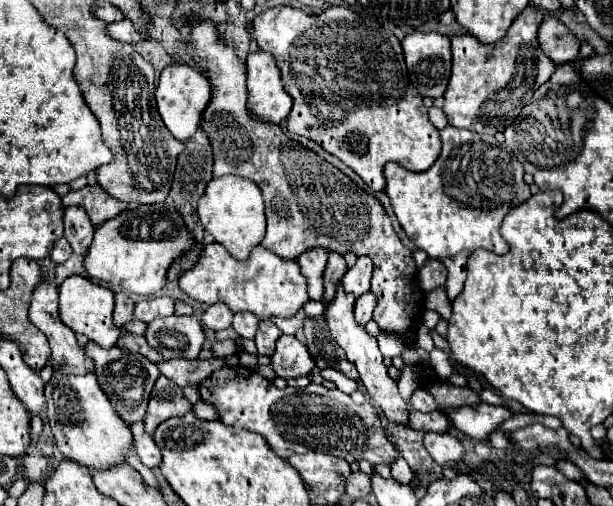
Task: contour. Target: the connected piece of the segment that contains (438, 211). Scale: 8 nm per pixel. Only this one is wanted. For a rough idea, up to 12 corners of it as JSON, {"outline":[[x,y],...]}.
{"outline":[[447,125],[427,171],[387,163],[407,237],[465,285],[475,249],[529,199],[495,137]]}

